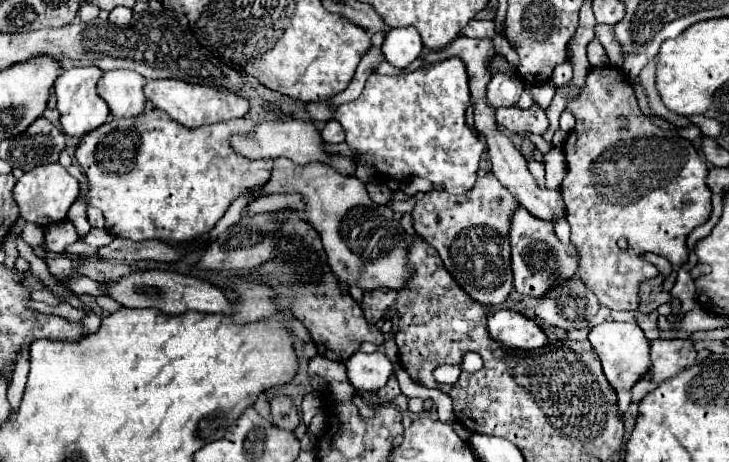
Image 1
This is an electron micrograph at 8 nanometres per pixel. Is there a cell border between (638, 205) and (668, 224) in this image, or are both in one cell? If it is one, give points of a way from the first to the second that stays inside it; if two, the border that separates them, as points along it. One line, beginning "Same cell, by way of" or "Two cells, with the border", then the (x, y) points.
Same cell, by way of (654, 214)

